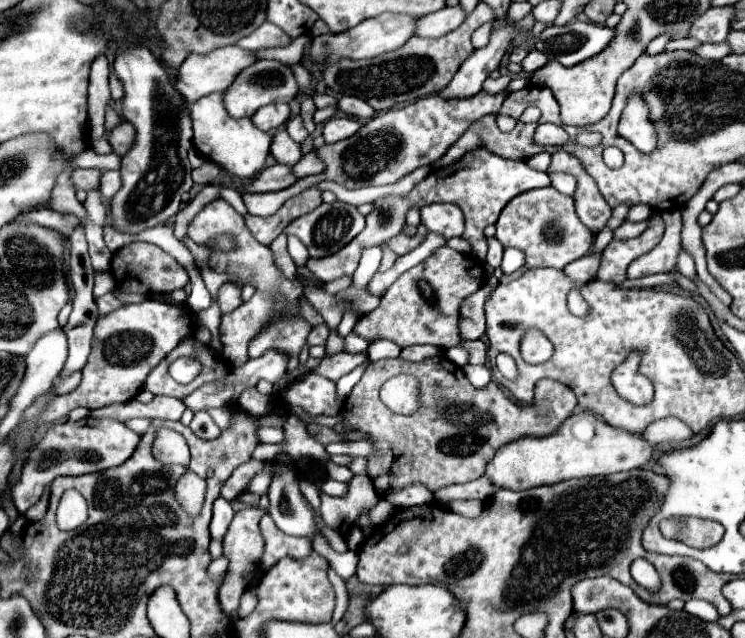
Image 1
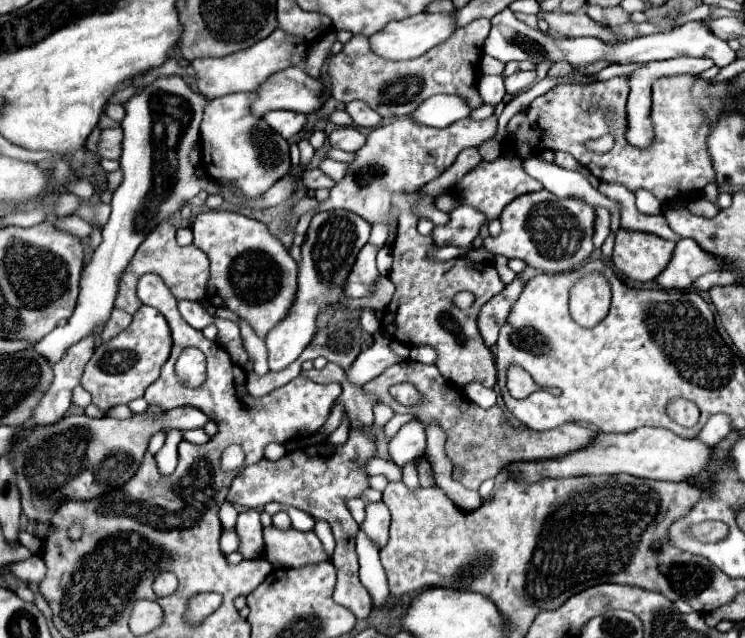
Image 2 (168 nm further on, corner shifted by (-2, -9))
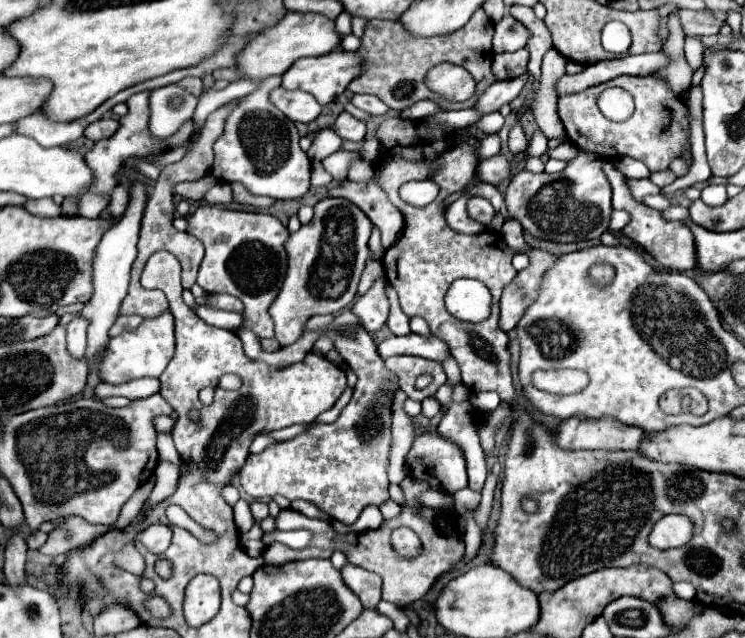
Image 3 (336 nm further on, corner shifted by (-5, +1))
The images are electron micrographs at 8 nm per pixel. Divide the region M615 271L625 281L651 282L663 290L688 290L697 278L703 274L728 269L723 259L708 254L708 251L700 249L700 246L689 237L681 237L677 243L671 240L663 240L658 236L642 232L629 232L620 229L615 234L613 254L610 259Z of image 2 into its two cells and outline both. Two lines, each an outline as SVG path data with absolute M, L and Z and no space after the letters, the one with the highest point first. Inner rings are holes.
M620 229L615 234L610 259L615 271L625 281L651 282L666 268L675 249L675 242L642 232Z
M681 237L666 268L656 276L653 283L663 290L688 290L703 274L728 269L723 259L708 254L689 237Z

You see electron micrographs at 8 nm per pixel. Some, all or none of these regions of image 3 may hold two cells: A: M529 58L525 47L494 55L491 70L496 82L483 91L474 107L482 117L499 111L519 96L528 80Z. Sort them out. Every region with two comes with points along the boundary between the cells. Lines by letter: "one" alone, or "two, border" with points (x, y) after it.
A: two, border (527, 76), (523, 74), (511, 79), (496, 81)

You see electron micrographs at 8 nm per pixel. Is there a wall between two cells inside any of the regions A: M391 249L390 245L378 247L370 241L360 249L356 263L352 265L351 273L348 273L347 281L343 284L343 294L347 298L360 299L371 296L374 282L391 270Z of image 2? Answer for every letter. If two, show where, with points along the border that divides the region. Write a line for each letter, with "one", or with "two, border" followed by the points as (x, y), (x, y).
A: two, border (381, 247), (375, 255), (376, 268), (381, 274)

